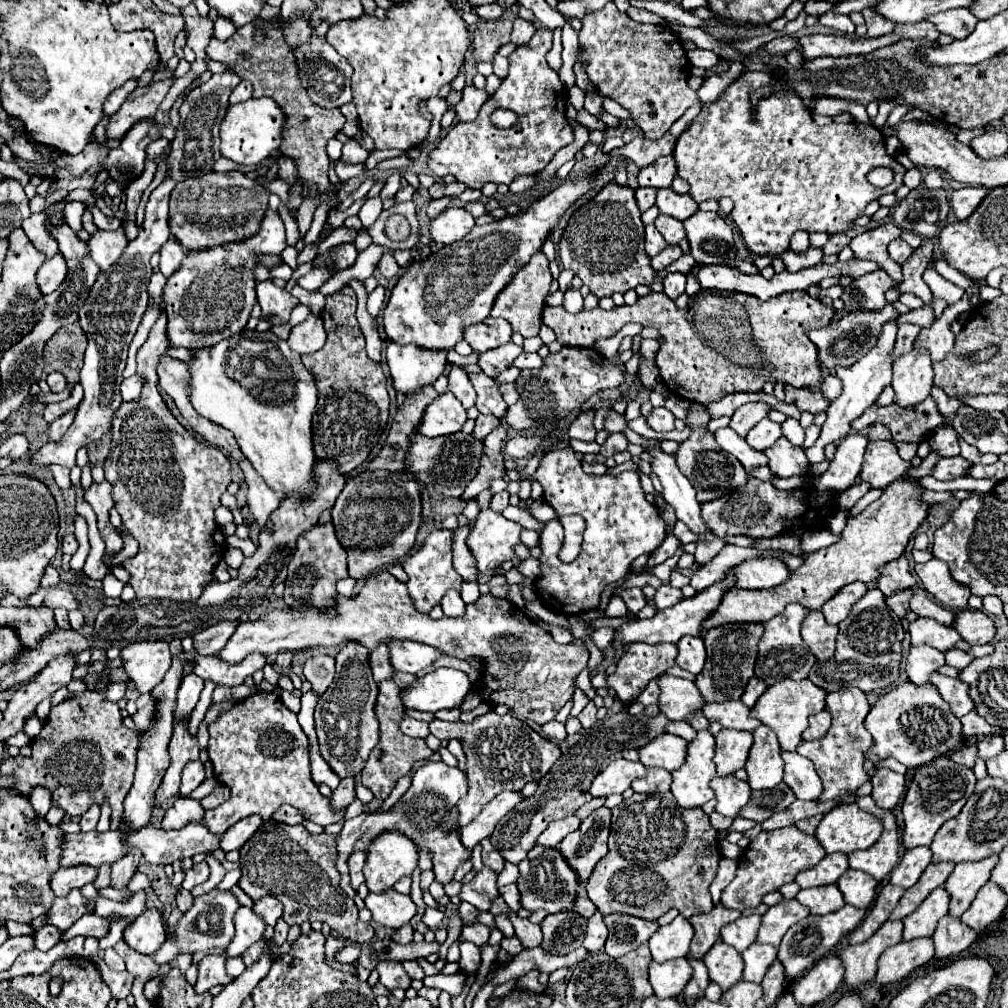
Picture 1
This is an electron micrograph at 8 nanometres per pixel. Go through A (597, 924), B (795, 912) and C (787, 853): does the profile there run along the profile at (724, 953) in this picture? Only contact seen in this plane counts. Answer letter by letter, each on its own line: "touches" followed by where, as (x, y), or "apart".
A: apart
B: apart
C: apart

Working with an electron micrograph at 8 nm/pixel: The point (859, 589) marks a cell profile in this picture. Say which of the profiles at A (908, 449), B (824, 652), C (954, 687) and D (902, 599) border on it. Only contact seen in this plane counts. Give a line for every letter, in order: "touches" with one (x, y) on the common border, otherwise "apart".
A: apart
B: touches (826, 620)
C: apart
D: apart

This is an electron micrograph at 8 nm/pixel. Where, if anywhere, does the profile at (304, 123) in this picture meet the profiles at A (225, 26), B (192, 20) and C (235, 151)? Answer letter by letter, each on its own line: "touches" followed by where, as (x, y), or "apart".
A: touches (226, 38)
B: touches (207, 45)
C: touches (282, 109)

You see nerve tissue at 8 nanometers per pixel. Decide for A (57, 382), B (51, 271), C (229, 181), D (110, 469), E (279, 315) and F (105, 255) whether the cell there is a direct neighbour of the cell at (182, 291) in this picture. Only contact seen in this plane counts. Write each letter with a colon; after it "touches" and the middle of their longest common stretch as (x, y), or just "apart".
A: apart
B: apart
C: touches (233, 241)
D: touches (165, 329)
E: touches (255, 292)
F: apart

